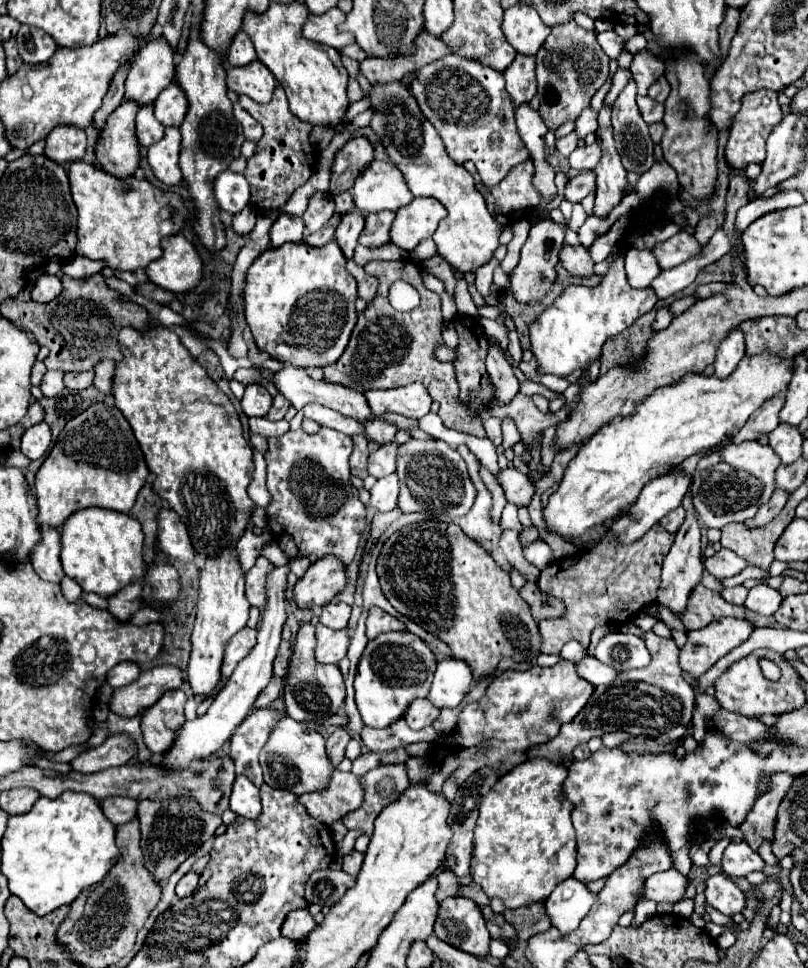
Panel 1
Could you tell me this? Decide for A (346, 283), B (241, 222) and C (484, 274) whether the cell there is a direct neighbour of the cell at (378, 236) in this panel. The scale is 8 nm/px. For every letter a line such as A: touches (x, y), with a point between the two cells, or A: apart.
A: apart
B: apart
C: apart

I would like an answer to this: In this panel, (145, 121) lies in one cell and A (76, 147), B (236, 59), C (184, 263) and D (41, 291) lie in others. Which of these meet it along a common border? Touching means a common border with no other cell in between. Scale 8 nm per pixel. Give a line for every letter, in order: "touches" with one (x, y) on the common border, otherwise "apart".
A: apart
B: apart
C: apart
D: apart

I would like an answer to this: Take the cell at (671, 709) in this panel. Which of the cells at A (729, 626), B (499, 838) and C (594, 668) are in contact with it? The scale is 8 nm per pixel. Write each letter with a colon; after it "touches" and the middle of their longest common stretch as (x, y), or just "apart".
A: touches (679, 661)
B: touches (547, 760)
C: touches (610, 682)

